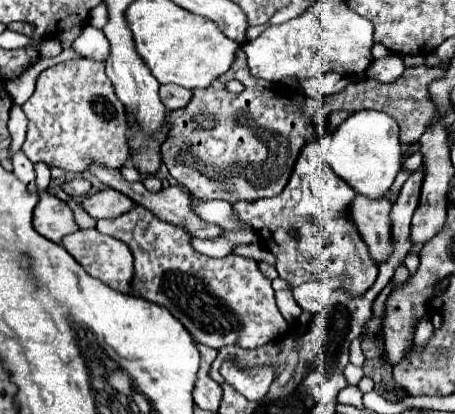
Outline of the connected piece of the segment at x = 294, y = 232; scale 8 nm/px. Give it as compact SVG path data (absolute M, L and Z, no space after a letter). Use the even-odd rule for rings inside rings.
M307 143L297 157L291 179L281 195L271 197L271 199L257 199L253 203L239 201L233 207L235 207L235 213L259 233L265 247L277 257L275 267L279 271L279 277L285 279L291 289L307 281L319 281L327 285L331 294L335 289L345 287L351 295L361 295L375 283L379 267L371 261L365 241L361 239L357 229L351 225L351 221L347 221L345 217L347 205L351 203L353 197L355 197L355 191L349 185L345 185L345 181L339 179L339 175L331 173L331 167L327 165L327 161L323 161L317 155L317 145ZM307 215L313 219L311 223L305 221Z

